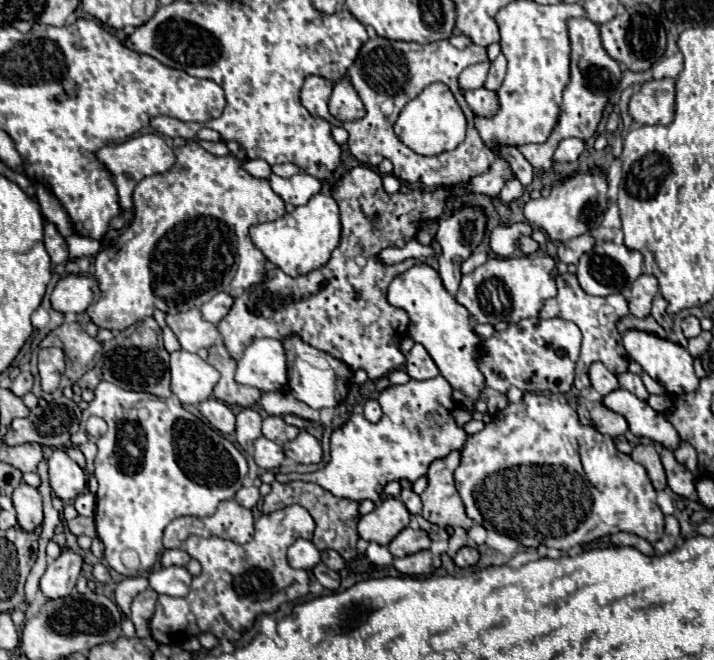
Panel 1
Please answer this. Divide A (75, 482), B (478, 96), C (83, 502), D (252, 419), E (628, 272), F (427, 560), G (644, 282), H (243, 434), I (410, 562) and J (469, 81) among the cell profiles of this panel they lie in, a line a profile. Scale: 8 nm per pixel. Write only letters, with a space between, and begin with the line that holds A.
A
B
C
D H
E
F I
G
J

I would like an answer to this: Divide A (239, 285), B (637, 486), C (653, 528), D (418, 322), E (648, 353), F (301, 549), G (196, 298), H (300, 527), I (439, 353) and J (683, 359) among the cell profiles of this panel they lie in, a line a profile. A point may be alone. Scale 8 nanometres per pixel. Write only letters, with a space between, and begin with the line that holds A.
A G
B C
D I
E J
F
H

